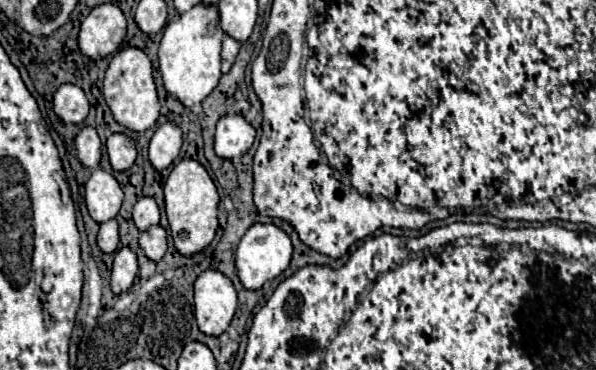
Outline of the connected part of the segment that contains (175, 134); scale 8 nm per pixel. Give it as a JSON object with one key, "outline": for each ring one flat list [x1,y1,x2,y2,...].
{"outline":[[167,122,159,126,149,144,149,162,157,172,163,172,173,164,181,150,181,130]]}

